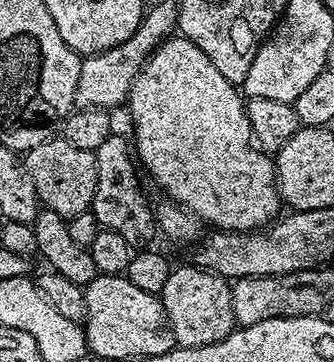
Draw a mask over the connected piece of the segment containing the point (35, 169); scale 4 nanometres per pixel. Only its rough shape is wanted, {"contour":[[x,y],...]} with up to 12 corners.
{"contour":[[51,136],[25,151],[45,209],[90,210],[96,156]]}

